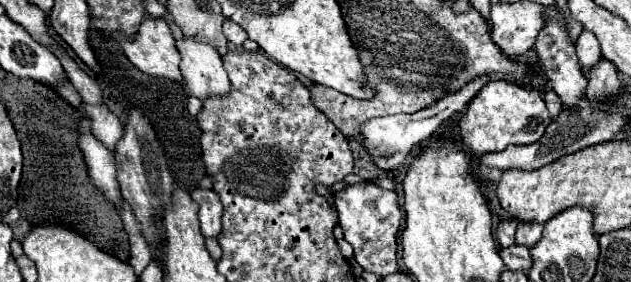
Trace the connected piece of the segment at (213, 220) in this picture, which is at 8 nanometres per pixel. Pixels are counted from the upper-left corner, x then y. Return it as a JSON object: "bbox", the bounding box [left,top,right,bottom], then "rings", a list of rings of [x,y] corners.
{"bbox":[191,189,223,239],"rings":[[[195,189],[191,193],[191,197],[199,205],[199,223],[201,223],[203,237],[217,239],[221,233],[221,215],[223,215],[223,207],[221,207],[219,197],[215,195],[213,189],[209,189],[209,191]]]}

